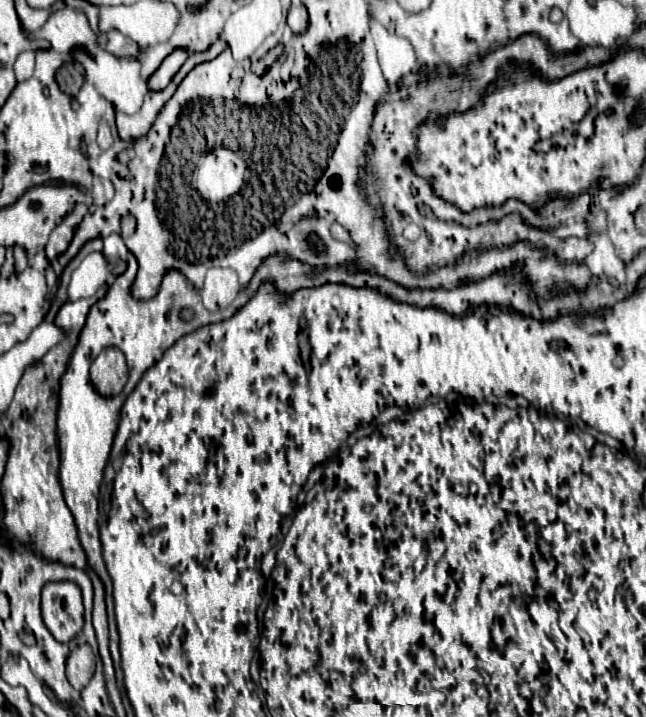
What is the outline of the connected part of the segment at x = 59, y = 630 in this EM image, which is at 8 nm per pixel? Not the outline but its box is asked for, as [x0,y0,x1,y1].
[42,582,84,642]

